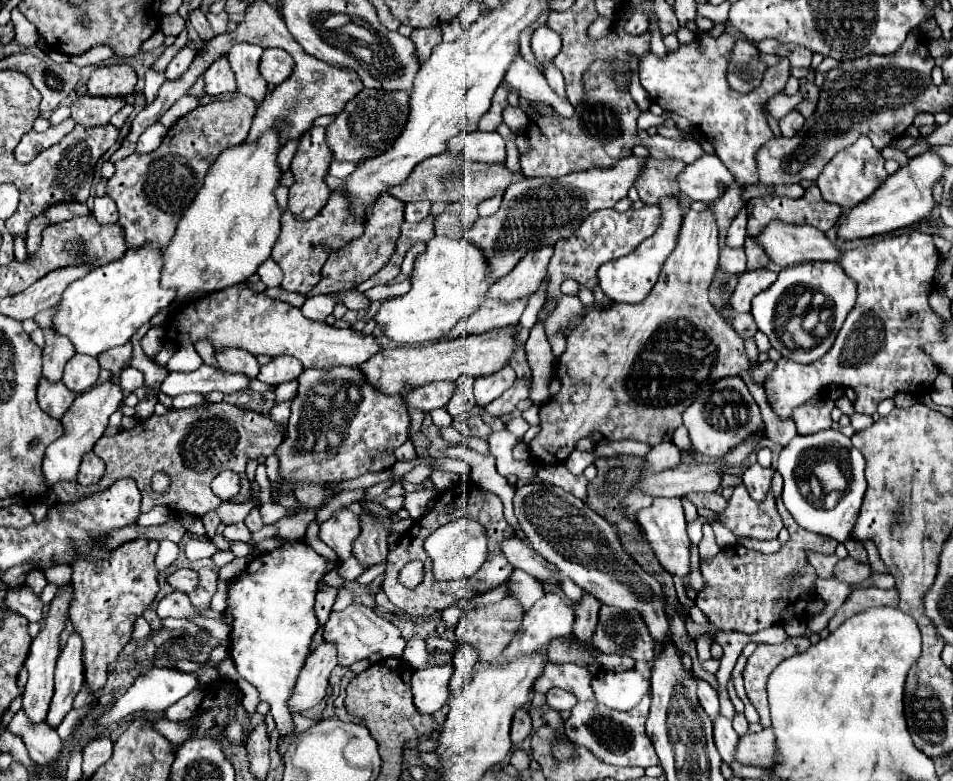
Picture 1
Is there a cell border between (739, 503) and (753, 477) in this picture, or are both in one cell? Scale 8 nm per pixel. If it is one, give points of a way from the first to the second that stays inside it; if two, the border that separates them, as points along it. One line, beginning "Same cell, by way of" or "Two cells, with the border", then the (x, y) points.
Two cells, with the border (743, 483), (744, 486), (747, 487), (749, 495), (751, 495), (751, 497), (755, 499), (756, 502), (762, 501), (765, 498), (767, 491), (771, 488)

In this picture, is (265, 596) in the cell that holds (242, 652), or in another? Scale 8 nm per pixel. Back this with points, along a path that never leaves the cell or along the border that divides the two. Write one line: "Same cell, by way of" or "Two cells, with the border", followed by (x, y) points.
Same cell, by way of (262, 644)

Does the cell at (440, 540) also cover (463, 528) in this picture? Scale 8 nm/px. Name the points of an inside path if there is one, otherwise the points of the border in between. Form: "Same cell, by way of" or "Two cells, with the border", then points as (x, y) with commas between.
Same cell, by way of (451, 530)

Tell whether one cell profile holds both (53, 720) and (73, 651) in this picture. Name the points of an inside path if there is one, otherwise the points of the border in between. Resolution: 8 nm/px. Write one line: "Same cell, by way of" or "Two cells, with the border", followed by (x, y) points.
Same cell, by way of (63, 686)

